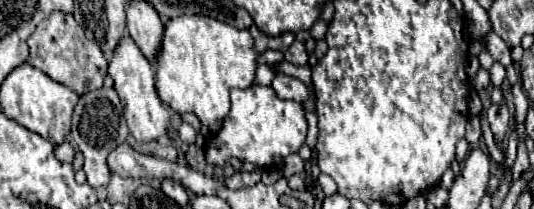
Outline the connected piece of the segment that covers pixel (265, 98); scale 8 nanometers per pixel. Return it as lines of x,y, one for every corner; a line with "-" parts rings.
250,86
244,90
230,92
230,112
222,120
220,130
206,146
206,162
224,166
230,158
252,162
260,168
280,166
282,160
298,152
306,140
306,118
302,104
294,100
280,100
270,86

